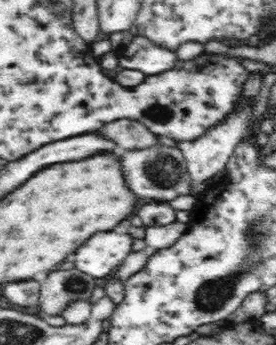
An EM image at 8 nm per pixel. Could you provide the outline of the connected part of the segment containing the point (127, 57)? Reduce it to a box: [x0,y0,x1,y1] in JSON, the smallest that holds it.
[118,35,177,76]

